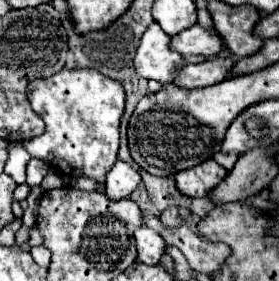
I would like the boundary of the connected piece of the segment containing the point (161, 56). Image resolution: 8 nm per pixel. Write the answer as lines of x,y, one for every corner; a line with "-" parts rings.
150,24
150,28
144,32
134,66
140,76
148,80
158,80
160,84
174,82
178,70
184,66
184,60
178,52
170,50
170,36
164,34
160,24

